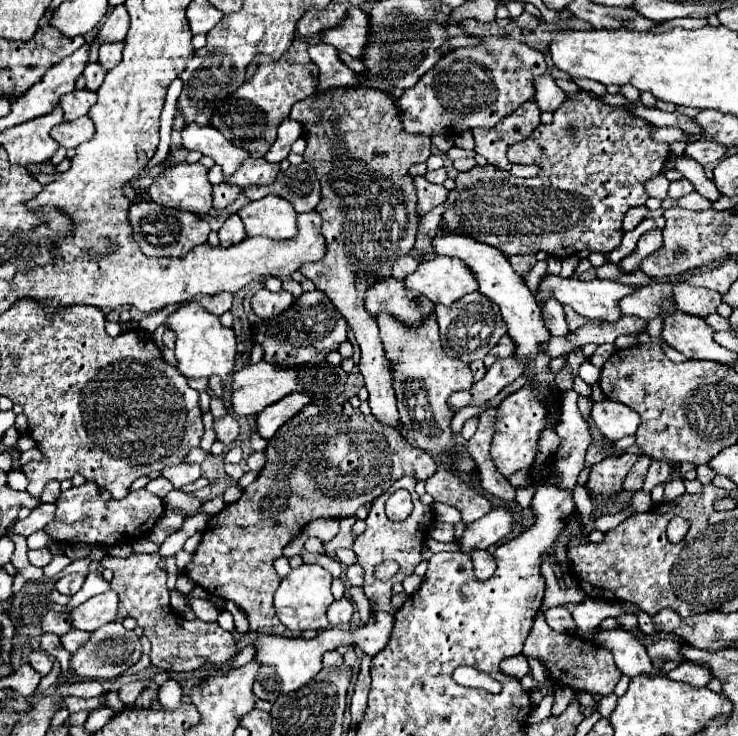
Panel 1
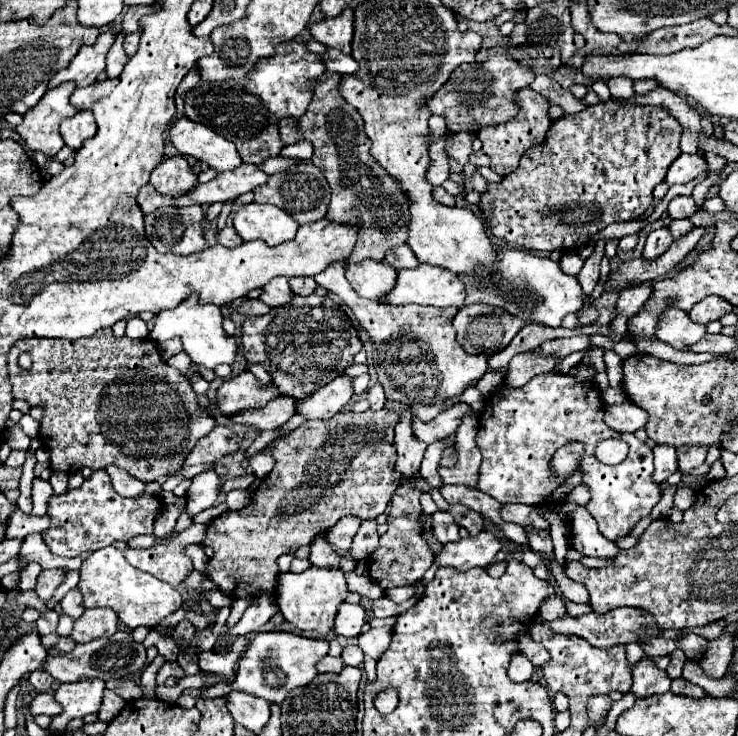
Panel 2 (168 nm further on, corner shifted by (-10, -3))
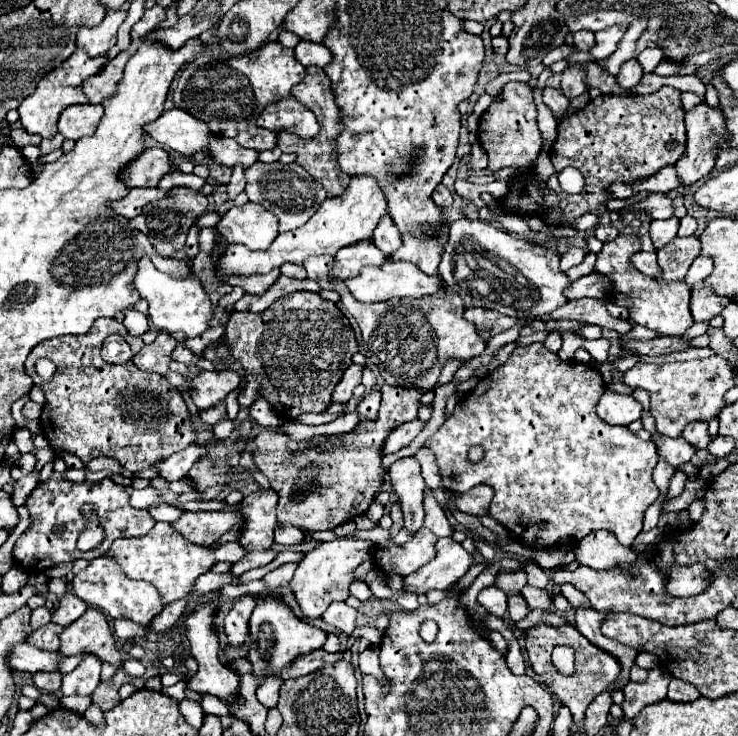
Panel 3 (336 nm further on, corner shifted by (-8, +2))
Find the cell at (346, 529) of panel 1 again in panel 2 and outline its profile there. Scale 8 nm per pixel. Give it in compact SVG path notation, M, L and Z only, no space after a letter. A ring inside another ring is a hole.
M365 520L365 522L361 522L361 528L353 538L349 556L355 558L355 560L367 560L375 552L377 542L379 542L377 522L375 520Z

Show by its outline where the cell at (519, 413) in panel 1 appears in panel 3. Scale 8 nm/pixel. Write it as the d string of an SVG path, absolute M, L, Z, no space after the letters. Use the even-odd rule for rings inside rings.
M533 343L529 347L515 349L503 365L499 365L495 371L485 375L479 381L479 385L465 395L463 403L455 407L455 413L445 417L445 423L441 425L441 429L433 437L429 437L425 441L425 447L429 447L435 453L435 457L437 457L437 465L441 469L441 479L443 479L441 487L447 489L447 491L453 491L453 493L465 493L465 491L469 491L469 489L473 489L475 485L481 485L481 483L493 487L495 497L493 497L489 515L497 523L501 523L507 531L511 531L515 537L521 537L519 541L523 541L523 543L527 543L531 547L553 547L561 537L567 537L567 535L571 535L573 541L577 541L577 539L581 539L581 537L585 537L589 533L585 529L607 529L607 531L611 531L619 539L621 545L629 547L633 543L633 539L641 533L643 513L647 511L647 507L659 495L659 491L657 491L657 487L655 487L655 483L651 479L651 473L653 473L653 469L657 465L657 451L655 451L653 441L643 441L635 433L631 433L627 427L609 425L609 423L605 423L603 419L597 417L595 407L597 407L597 403L599 403L603 393L605 393L605 381L603 381L601 373L595 367L583 365L583 363L561 363L557 359L557 355L551 353L543 343ZM605 441L611 441L611 447L607 447ZM475 445L483 447L483 451L485 451L483 459L477 461L477 463L469 461L469 457L467 457L469 449L475 447ZM539 521L545 521L543 529L535 527Z

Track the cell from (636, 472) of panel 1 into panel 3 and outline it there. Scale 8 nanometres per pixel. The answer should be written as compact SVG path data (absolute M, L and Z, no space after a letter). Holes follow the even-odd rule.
M653 433L651 435L653 443L657 445L657 453L661 459L665 459L671 467L679 469L681 465L689 463L691 457L695 455L695 449L683 439L683 437L677 437L677 439L669 439L661 433Z

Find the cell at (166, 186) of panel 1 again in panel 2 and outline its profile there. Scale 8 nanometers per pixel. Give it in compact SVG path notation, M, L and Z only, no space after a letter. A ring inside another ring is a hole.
M173 156L165 158L163 162L159 162L159 166L155 166L149 184L161 194L179 196L197 186L197 176L183 156Z

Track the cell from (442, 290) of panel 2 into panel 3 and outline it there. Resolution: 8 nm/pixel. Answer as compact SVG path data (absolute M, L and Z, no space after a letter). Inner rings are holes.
M385 261L385 265L381 267L369 267L363 269L357 277L345 281L351 295L357 301L363 303L375 303L375 301L387 301L393 297L413 297L413 299L421 299L425 295L433 295L437 293L437 289L441 287L441 277L439 275L425 275L417 265L409 263L409 261Z

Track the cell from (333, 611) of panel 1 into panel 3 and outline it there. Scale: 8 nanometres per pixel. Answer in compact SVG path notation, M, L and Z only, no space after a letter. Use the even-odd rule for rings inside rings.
M331 603L327 611L323 613L323 621L329 623L331 627L339 629L345 635L351 635L355 629L355 619L357 619L357 609L349 607L347 603Z

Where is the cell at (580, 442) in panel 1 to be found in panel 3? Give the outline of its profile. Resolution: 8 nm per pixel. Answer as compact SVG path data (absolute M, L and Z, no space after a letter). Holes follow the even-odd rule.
M591 531L573 547L575 559L593 569L611 569L617 563L629 567L635 561L635 551L621 545L609 531Z

